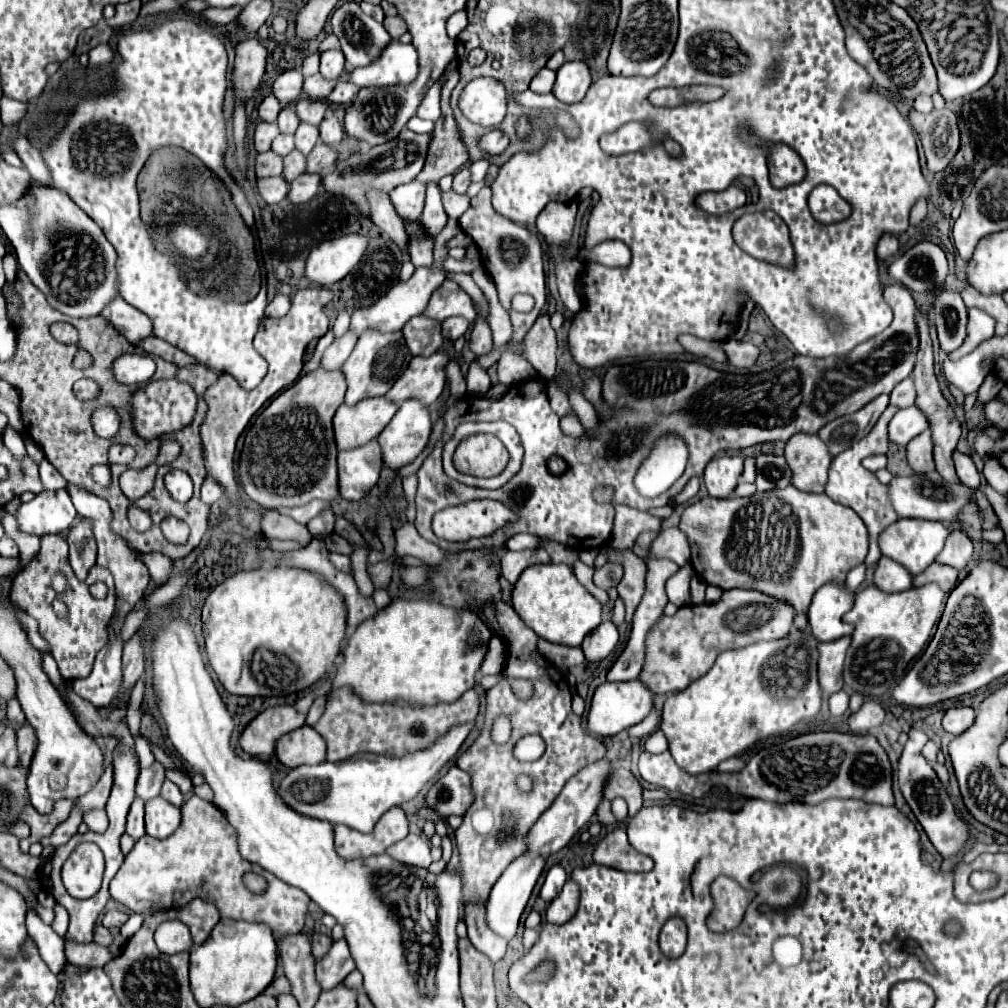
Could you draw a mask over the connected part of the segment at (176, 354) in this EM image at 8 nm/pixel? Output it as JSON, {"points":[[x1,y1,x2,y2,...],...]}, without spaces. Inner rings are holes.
{"points":[[147,337,147,339,143,339,143,341,139,343,139,347,145,349,145,353,149,353,149,355,157,355,157,357,161,357,161,359,165,359,165,361,171,361,171,363,177,363,177,365,195,363,193,357,189,357,187,353,179,351,177,347,165,343,165,341,157,339,157,337]]}

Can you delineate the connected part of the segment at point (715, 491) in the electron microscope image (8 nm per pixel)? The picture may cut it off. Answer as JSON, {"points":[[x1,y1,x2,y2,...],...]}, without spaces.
{"points":[[725,455,725,457,715,457,703,473,705,487,711,497,725,499,733,493,737,479,743,473,743,457,741,455]]}

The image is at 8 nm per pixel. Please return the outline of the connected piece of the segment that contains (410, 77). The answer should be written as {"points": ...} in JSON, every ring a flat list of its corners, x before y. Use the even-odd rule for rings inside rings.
{"points":[[399,41,389,43,383,59,363,69,353,69,353,83,359,87,395,87,413,83,419,75,419,57,415,47]]}

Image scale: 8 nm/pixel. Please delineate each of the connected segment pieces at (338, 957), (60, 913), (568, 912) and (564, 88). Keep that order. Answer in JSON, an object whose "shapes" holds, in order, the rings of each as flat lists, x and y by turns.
{"shapes":[[[345,939,333,941,329,953,315,961,315,977,323,989,333,989,345,981,345,977,355,969,355,961,349,953]],[[57,905,55,907,55,921,53,921,53,929,57,931,57,935,65,935,65,931,67,931,67,925,69,925,69,915,67,915,67,911,61,907,61,905]],[[569,879,565,883,563,891,549,903,543,925,547,925,547,923,553,923,553,925,567,923,575,915,577,903,579,903,579,887]],[[569,61,557,71,553,95,563,103,577,103,591,87,591,73,585,63]]]}

